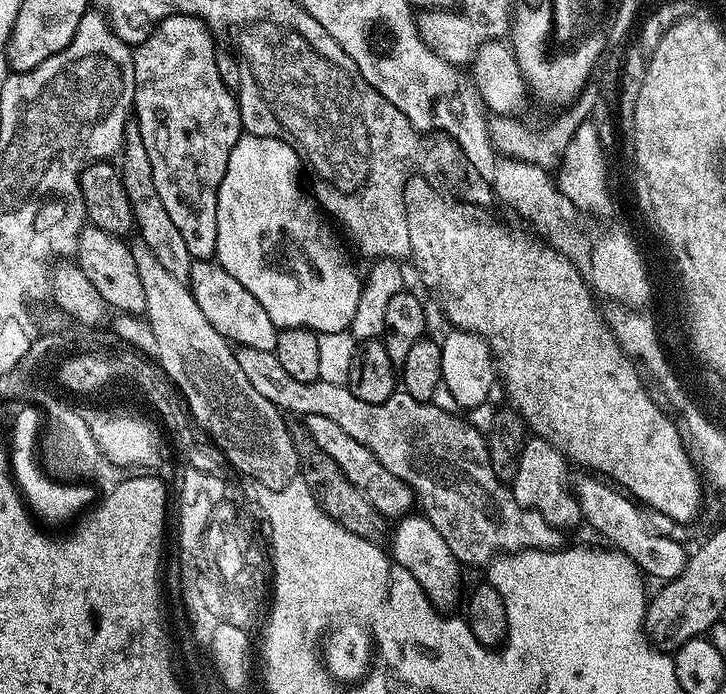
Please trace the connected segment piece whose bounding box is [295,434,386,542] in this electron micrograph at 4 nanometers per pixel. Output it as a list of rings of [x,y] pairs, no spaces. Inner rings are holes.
[[[297,435],[295,441],[302,465],[302,478],[320,504],[320,509],[330,518],[334,518],[334,522],[338,522],[338,526],[350,530],[350,534],[358,534],[358,538],[366,538],[373,542],[379,541],[381,539],[379,536],[383,534],[384,524],[386,524],[385,516],[377,508],[370,506],[367,498],[348,481],[346,474],[342,474],[342,470],[338,470],[336,463],[325,452],[318,450],[318,446],[313,442],[311,436]]]

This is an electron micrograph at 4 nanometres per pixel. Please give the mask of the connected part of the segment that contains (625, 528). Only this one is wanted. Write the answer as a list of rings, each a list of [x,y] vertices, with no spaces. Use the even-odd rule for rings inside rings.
[[[580,475],[584,476],[578,477],[577,480],[575,477],[574,491],[576,500],[580,503],[583,523],[585,525],[588,523],[598,535],[605,536],[615,551],[624,553],[629,561],[633,560],[645,572],[643,573],[645,577],[653,576],[654,579],[660,580],[656,582],[678,578],[678,574],[682,574],[688,561],[689,553],[686,548],[684,552],[683,546],[678,541],[671,540],[668,536],[659,536],[654,529],[648,528],[641,505],[631,495],[625,494],[619,487],[595,475]]]

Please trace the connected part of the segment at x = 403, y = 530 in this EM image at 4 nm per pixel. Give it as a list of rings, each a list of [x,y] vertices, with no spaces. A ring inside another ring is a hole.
[[[405,514],[395,521],[396,533],[392,536],[392,548],[390,547],[390,556],[399,567],[405,568],[410,575],[416,579],[418,586],[422,586],[422,590],[428,596],[429,601],[435,604],[437,609],[452,610],[456,603],[461,603],[462,592],[460,596],[460,572],[462,565],[456,561],[454,554],[450,554],[450,546],[446,542],[446,538],[442,538],[442,534],[438,534],[438,530],[434,530],[434,526],[428,521],[427,515]]]

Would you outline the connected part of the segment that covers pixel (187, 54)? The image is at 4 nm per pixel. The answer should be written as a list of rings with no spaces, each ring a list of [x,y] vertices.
[[[168,16],[147,36],[142,43],[135,45],[132,61],[134,62],[134,119],[140,123],[142,142],[146,146],[146,154],[150,154],[150,170],[154,170],[154,187],[158,190],[158,198],[162,198],[162,206],[166,206],[174,226],[182,233],[186,242],[186,250],[197,260],[210,260],[215,257],[218,246],[218,190],[222,186],[222,174],[226,174],[226,162],[230,150],[240,141],[242,125],[240,123],[240,101],[237,93],[222,82],[222,74],[218,74],[216,50],[218,44],[207,24],[197,16]]]

